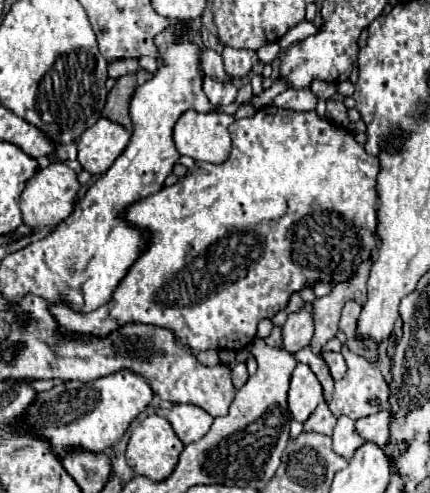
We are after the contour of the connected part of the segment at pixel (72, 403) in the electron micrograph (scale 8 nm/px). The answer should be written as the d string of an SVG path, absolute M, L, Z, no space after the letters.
M124 368L92 382L70 380L48 392L40 392L36 402L28 408L28 422L34 434L50 440L58 456L64 456L72 446L102 452L124 436L130 422L150 404L152 396L154 390L150 382L142 374Z

